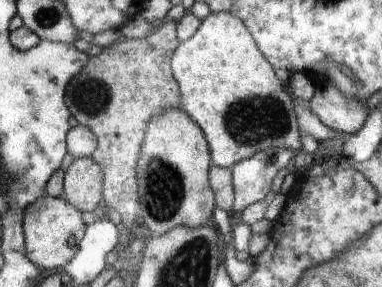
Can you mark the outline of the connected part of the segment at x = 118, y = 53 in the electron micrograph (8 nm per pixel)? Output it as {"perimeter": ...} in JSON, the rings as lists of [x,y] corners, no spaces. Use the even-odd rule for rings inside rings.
{"perimeter":[[[177,23],[163,24],[147,40],[134,41],[119,39],[113,45],[106,46],[102,53],[93,56],[80,75],[67,85],[65,102],[71,115],[78,123],[93,129],[99,141],[93,158],[100,162],[105,171],[104,205],[119,211],[123,219],[122,228],[126,239],[141,239],[144,232],[141,216],[141,193],[139,192],[138,160],[145,140],[145,129],[149,121],[166,108],[182,108],[181,87],[173,74],[173,55],[182,43],[177,34]]]}

